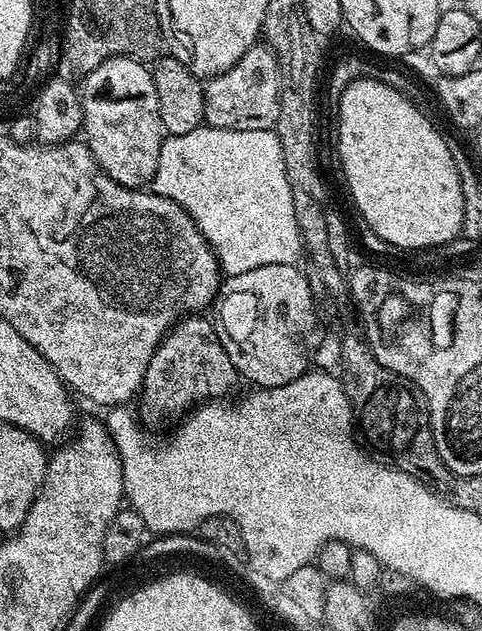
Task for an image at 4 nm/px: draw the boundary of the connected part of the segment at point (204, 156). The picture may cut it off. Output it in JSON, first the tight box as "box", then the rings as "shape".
{"box":[150,125,302,277],"shape":[[[201,125],[198,129],[194,129],[190,133],[168,135],[163,140],[161,151],[158,153],[157,173],[151,179],[150,187],[155,194],[166,197],[167,199],[173,199],[178,205],[182,205],[182,209],[188,211],[193,222],[196,223],[201,234],[204,235],[205,242],[215,252],[225,276],[231,277],[243,271],[258,269],[262,265],[295,264],[297,262],[296,258],[302,255],[302,240],[300,238],[300,230],[298,229],[298,221],[296,220],[294,201],[290,193],[290,181],[286,177],[286,165],[282,161],[282,149],[280,148],[280,142],[278,141],[275,130],[235,131],[234,129],[218,129],[217,127]]]}

